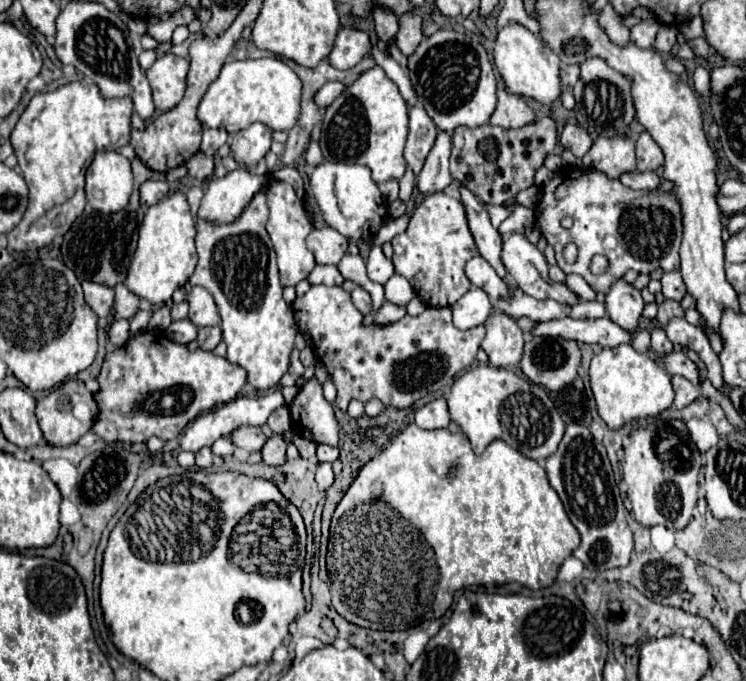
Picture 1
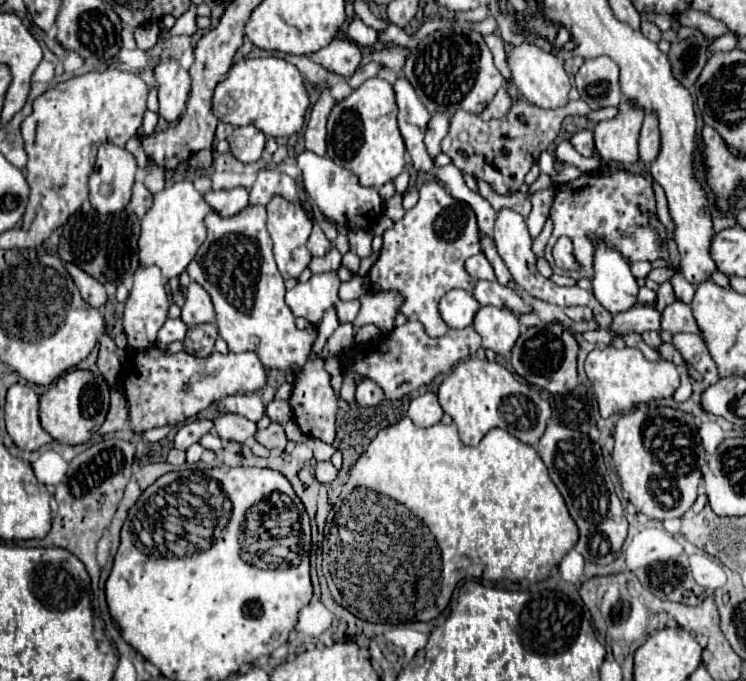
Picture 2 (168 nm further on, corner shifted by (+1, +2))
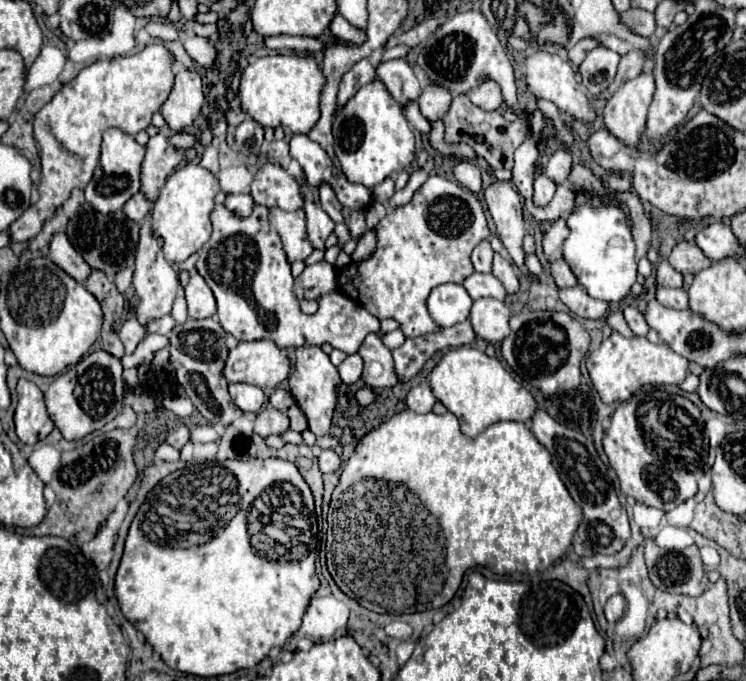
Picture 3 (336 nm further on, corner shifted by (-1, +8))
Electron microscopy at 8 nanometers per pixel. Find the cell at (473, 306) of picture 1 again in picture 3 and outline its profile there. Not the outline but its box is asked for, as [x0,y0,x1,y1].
[426,284,472,328]

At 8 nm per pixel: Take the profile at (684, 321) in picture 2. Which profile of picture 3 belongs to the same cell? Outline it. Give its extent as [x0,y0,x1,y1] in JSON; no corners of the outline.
[656,286,688,308]

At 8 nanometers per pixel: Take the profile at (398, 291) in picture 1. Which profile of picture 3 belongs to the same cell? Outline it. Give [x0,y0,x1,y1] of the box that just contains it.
[196,204,380,354]

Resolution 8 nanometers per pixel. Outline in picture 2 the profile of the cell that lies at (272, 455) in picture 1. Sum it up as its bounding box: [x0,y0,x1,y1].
[256,422,288,452]

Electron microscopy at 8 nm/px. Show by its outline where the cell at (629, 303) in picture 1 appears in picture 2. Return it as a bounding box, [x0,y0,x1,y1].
[594,244,638,314]

